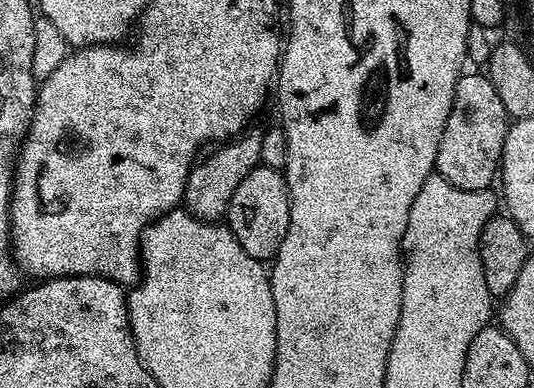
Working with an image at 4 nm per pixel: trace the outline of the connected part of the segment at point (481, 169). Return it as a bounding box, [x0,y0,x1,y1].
[434,73,508,191]

